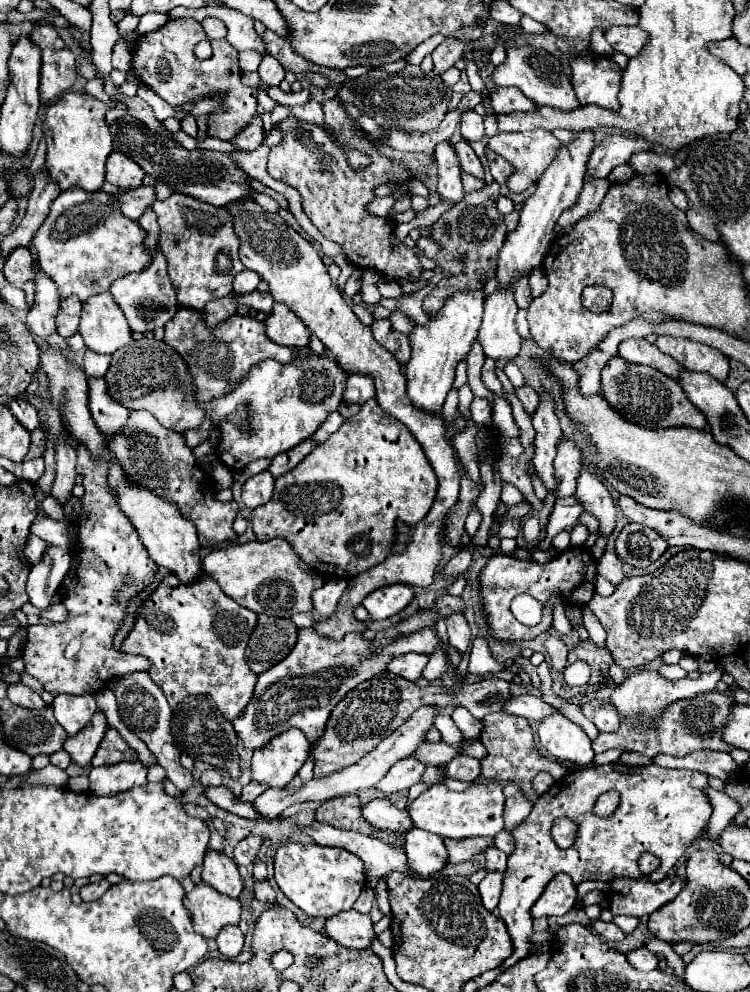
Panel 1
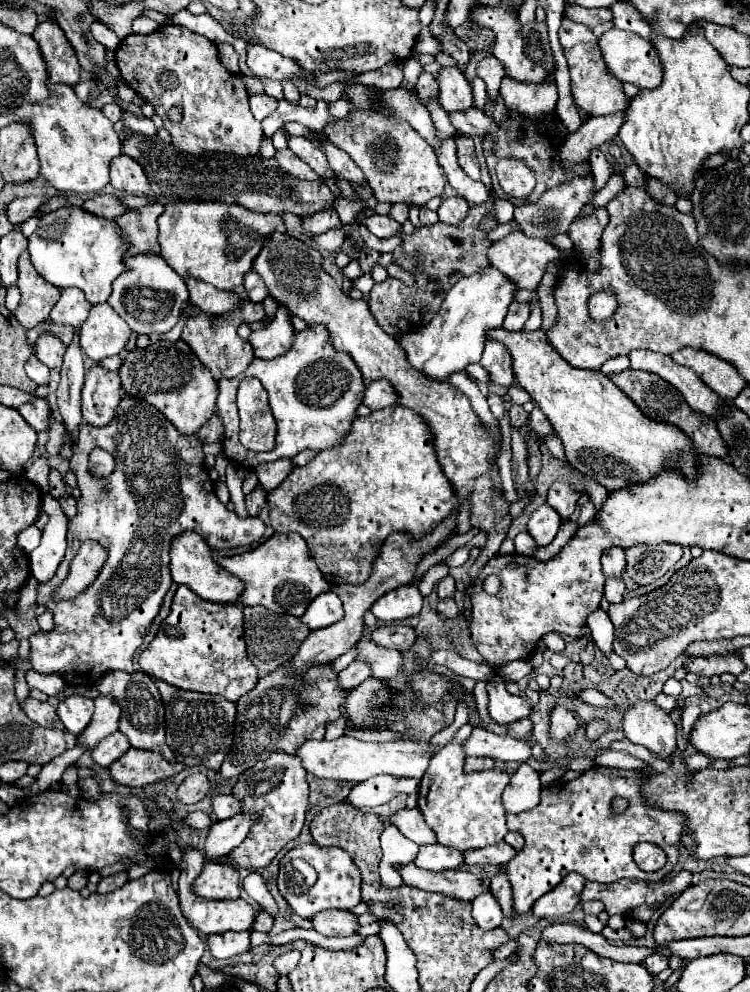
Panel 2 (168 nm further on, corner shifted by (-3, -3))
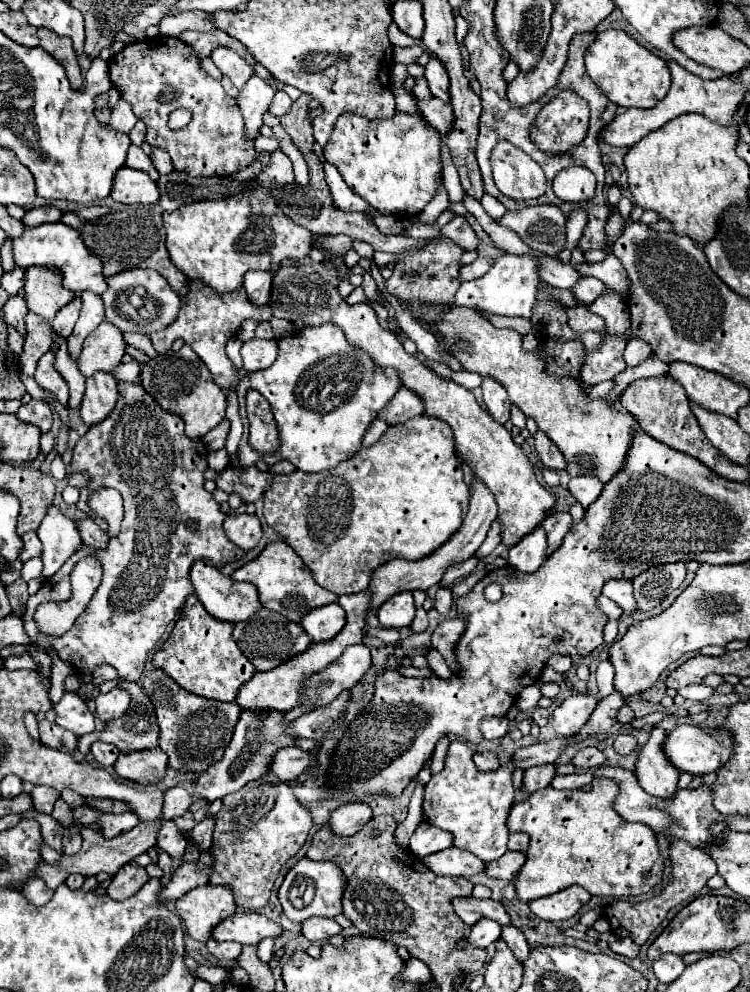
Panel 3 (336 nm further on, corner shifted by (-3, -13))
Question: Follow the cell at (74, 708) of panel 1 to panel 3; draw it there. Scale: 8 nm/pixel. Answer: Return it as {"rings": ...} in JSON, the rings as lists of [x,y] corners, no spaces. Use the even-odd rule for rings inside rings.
{"rings":[[[66,692],[62,700],[54,706],[56,710],[56,724],[74,732],[76,736],[84,736],[88,732],[94,732],[94,714],[88,710],[86,702],[74,694]]]}

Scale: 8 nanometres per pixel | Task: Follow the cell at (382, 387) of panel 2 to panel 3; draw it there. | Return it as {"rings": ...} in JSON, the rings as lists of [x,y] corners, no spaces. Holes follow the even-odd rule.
{"rings":[[[400,388],[398,394],[392,398],[390,406],[386,406],[386,410],[378,414],[378,418],[386,420],[388,424],[402,424],[420,414],[424,414],[424,400],[416,392]]]}

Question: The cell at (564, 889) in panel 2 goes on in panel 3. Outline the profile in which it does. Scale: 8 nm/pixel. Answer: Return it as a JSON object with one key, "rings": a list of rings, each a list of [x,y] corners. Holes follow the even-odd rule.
{"rings":[[[570,886],[562,892],[536,898],[534,902],[530,902],[530,910],[542,920],[560,922],[560,920],[572,918],[584,904],[588,904],[588,900],[590,900],[590,894],[582,886]]]}

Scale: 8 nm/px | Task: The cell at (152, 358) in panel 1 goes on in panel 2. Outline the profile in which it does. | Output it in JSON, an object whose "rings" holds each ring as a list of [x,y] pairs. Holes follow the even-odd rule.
{"rings":[[[158,340],[148,348],[130,350],[124,356],[118,374],[126,396],[144,400],[158,408],[182,434],[194,434],[214,414],[218,396],[216,380],[212,372],[194,356],[194,352],[190,352],[190,346],[184,340]]]}

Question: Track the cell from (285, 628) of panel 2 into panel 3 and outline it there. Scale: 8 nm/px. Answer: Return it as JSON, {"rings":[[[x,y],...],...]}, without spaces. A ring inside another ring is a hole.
{"rings":[[[260,610],[258,620],[250,622],[238,622],[234,624],[234,640],[238,648],[244,652],[244,656],[256,666],[256,670],[270,670],[282,662],[288,662],[290,658],[302,654],[310,646],[310,636],[302,630],[300,624],[286,620],[284,616],[272,612],[272,610]]]}

